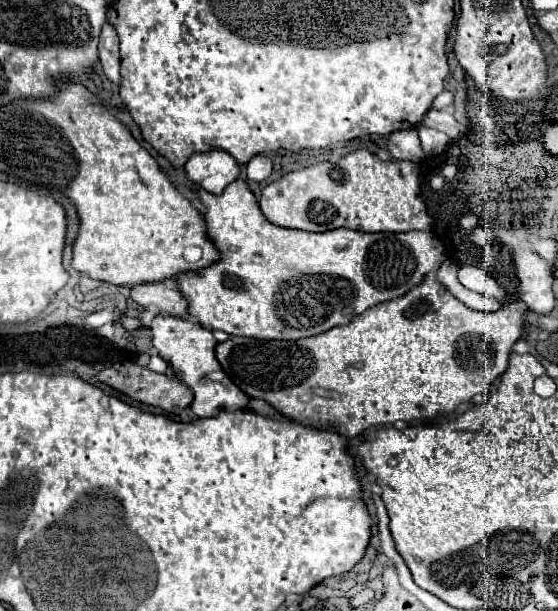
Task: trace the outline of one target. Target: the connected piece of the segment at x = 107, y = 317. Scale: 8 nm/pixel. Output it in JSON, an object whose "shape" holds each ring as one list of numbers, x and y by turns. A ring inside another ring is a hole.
{"shape":[[101,310,101,312,89,314,89,316,85,318,85,326,89,326,89,328,99,328,99,326,103,326,103,324,107,324,107,322,113,322,113,320,117,320,117,314,115,314,115,312,111,312,111,310]]}

